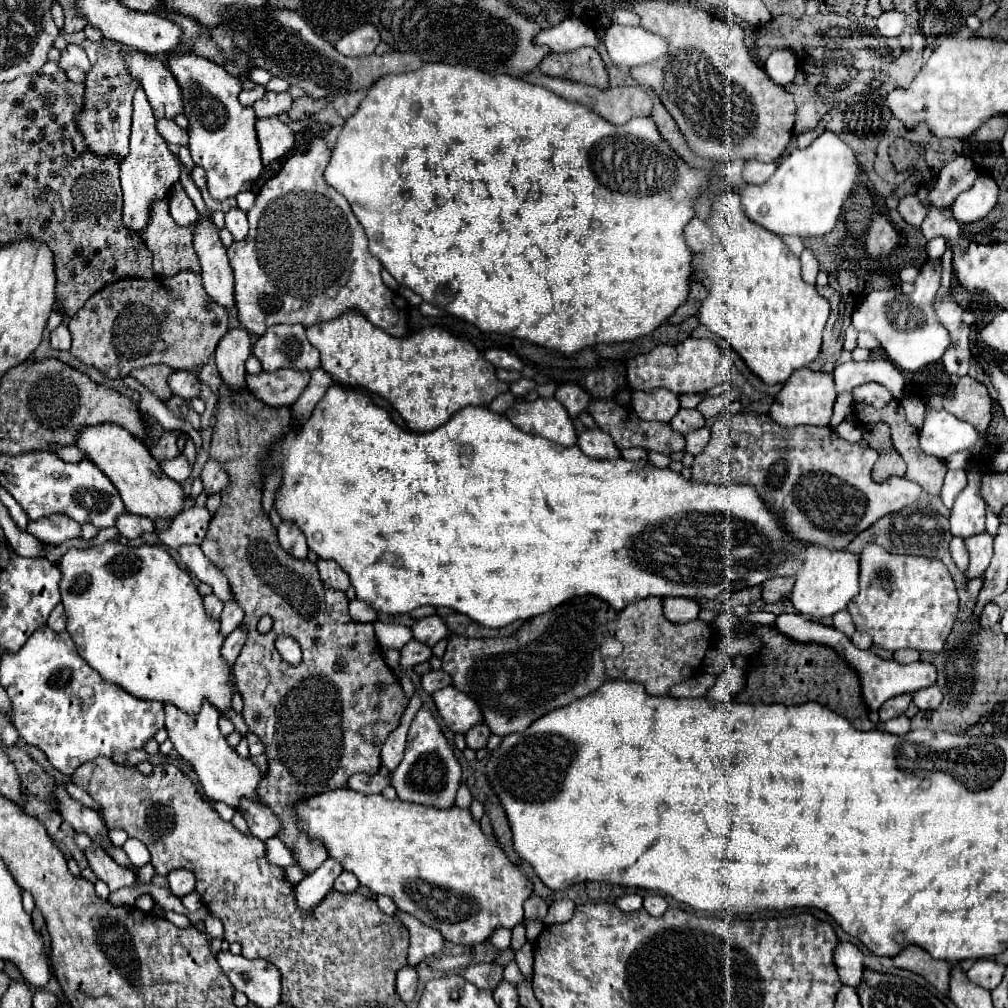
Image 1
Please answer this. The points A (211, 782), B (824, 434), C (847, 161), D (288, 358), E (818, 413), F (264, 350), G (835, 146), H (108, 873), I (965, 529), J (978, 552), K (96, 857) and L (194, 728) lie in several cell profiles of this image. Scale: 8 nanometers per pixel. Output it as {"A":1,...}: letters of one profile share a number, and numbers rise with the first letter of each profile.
{"A":1,"B":2,"C":3,"D":4,"E":5,"F":4,"G":3,"H":6,"I":7,"J":8,"K":6,"L":1}

